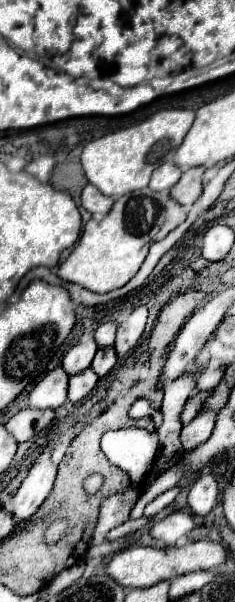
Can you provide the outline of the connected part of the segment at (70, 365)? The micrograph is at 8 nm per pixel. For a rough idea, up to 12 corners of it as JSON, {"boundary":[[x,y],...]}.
{"boundary":[[78,343],[62,359],[68,375],[90,367],[96,343]]}

